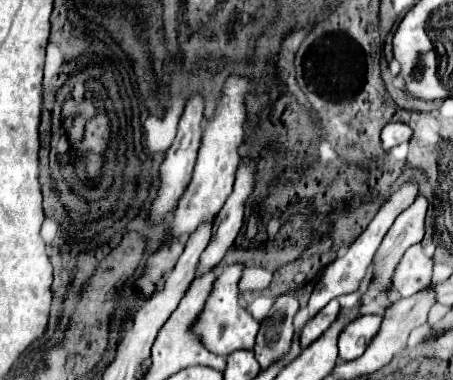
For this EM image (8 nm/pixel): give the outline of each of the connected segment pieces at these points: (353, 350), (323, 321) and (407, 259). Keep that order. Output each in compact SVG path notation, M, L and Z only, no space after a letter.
M368 314L360 316L354 322L350 322L344 332L338 338L338 348L340 348L340 358L342 360L352 360L364 354L368 348L368 342L372 342L372 334L380 330L382 316L378 314Z
M338 300L328 302L328 306L324 306L324 310L320 310L320 314L316 314L316 318L312 318L302 330L300 330L300 348L308 348L338 316L340 304Z
M420 244L410 246L394 270L394 288L400 292L400 296L412 296L424 290L432 280L432 266L432 258L424 254Z

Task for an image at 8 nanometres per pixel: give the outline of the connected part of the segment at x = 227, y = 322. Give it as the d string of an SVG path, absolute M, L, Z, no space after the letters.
M232 264L220 270L220 278L212 284L212 294L208 296L208 304L204 304L204 310L198 314L196 322L192 324L192 334L202 342L204 348L218 356L228 356L234 350L252 350L254 338L258 334L258 322L252 318L252 314L238 304L238 280L242 276L242 264Z

